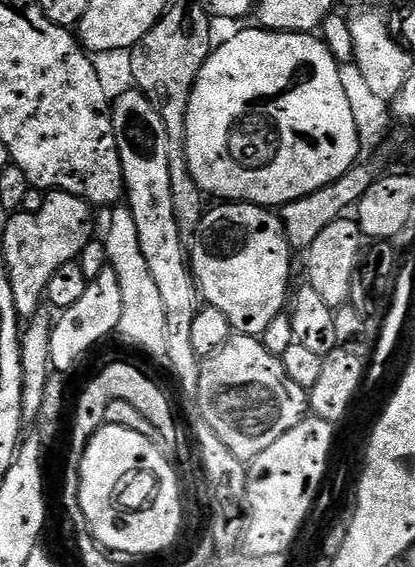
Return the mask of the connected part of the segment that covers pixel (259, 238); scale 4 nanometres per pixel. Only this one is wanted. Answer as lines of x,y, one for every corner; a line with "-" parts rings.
225,201
217,206
221,207
210,206
206,210
205,216
201,218
199,229
193,234
192,240
187,247
187,262
196,283
196,290
199,292
200,298
208,306
219,309
227,316
227,321
231,321
236,334
261,337
268,326
275,320
275,317
279,317
286,310
287,300
291,295
291,287
289,291
289,253
291,254
291,246
288,237
285,236
284,225
280,218
268,207
256,207
253,203
238,203
236,201

